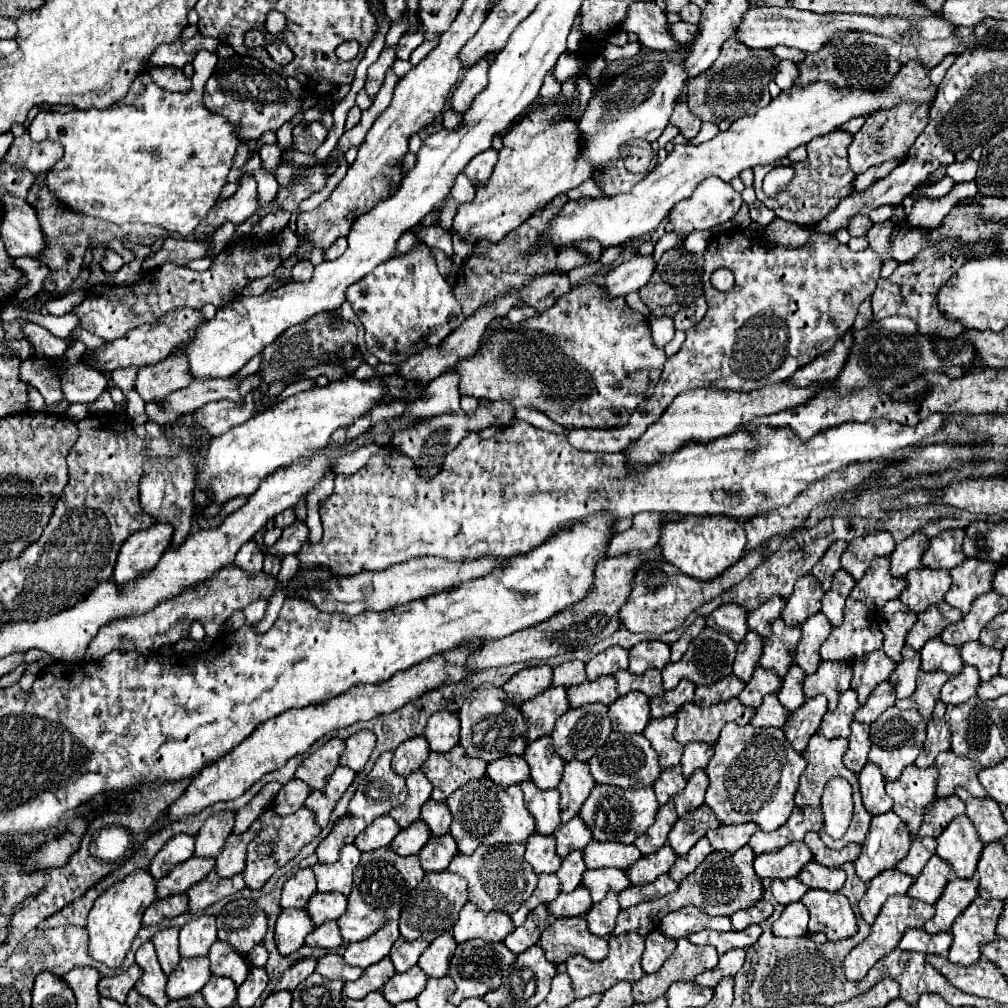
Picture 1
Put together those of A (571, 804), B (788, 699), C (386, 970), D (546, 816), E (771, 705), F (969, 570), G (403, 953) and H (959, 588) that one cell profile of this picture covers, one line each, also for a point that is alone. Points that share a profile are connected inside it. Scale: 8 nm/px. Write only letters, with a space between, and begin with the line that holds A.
A
B
C
D
E
F H
G

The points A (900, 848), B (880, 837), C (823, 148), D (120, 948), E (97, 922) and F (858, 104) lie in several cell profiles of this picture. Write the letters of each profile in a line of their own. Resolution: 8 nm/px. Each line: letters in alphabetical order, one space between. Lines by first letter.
A B
C
D E
F

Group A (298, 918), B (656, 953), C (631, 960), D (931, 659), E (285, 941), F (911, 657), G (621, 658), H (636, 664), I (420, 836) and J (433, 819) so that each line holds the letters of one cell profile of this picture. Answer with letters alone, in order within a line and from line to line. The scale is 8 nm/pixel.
A E
B
C
D
F
G
H
I
J

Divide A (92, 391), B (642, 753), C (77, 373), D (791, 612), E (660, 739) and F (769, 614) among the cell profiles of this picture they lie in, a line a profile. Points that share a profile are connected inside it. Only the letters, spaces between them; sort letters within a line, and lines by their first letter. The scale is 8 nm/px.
A C
B
D
E
F

